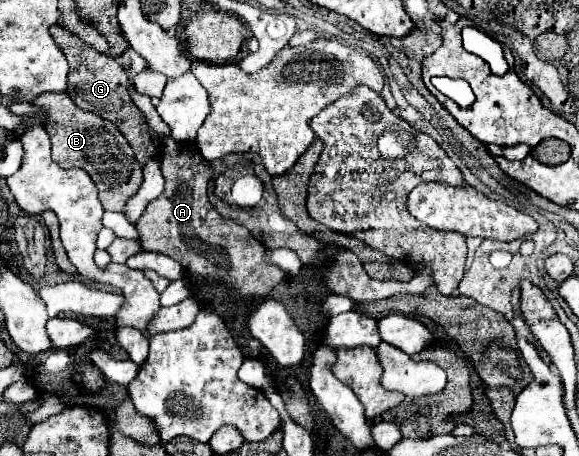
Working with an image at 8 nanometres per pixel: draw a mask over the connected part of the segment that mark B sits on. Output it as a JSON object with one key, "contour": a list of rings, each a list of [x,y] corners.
{"contour":[[[44,92],[34,98],[34,104],[46,108],[44,128],[52,140],[52,160],[60,168],[86,170],[98,188],[104,210],[122,212],[126,200],[142,184],[142,166],[120,130],[112,122],[78,108],[68,94]]]}

